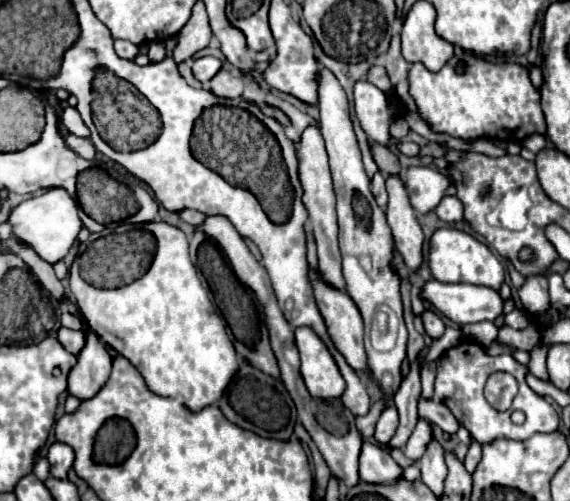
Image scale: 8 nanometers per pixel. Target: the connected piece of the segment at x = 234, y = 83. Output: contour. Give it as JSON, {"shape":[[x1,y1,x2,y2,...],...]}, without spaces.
{"shape":[[222,68,210,80,210,92,216,94,216,96,220,96,220,98,238,98,244,92,244,82,242,82,240,74]]}

